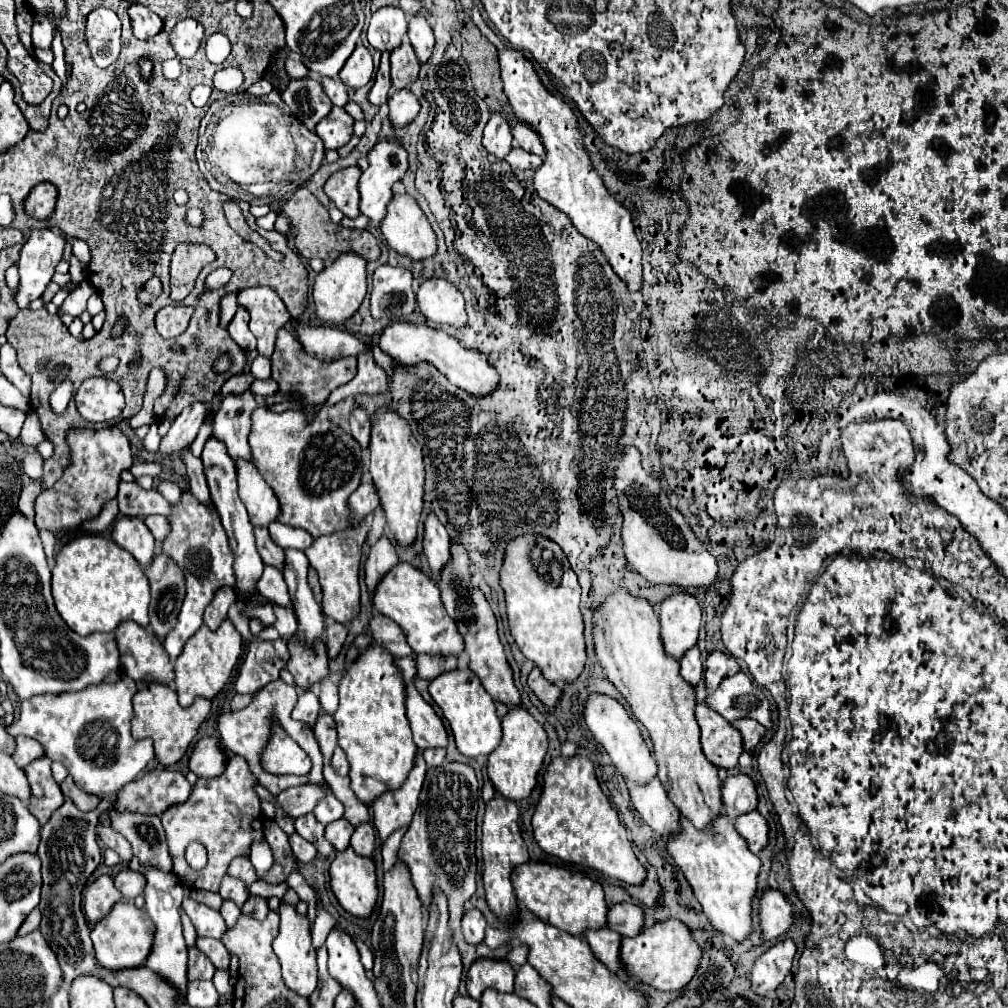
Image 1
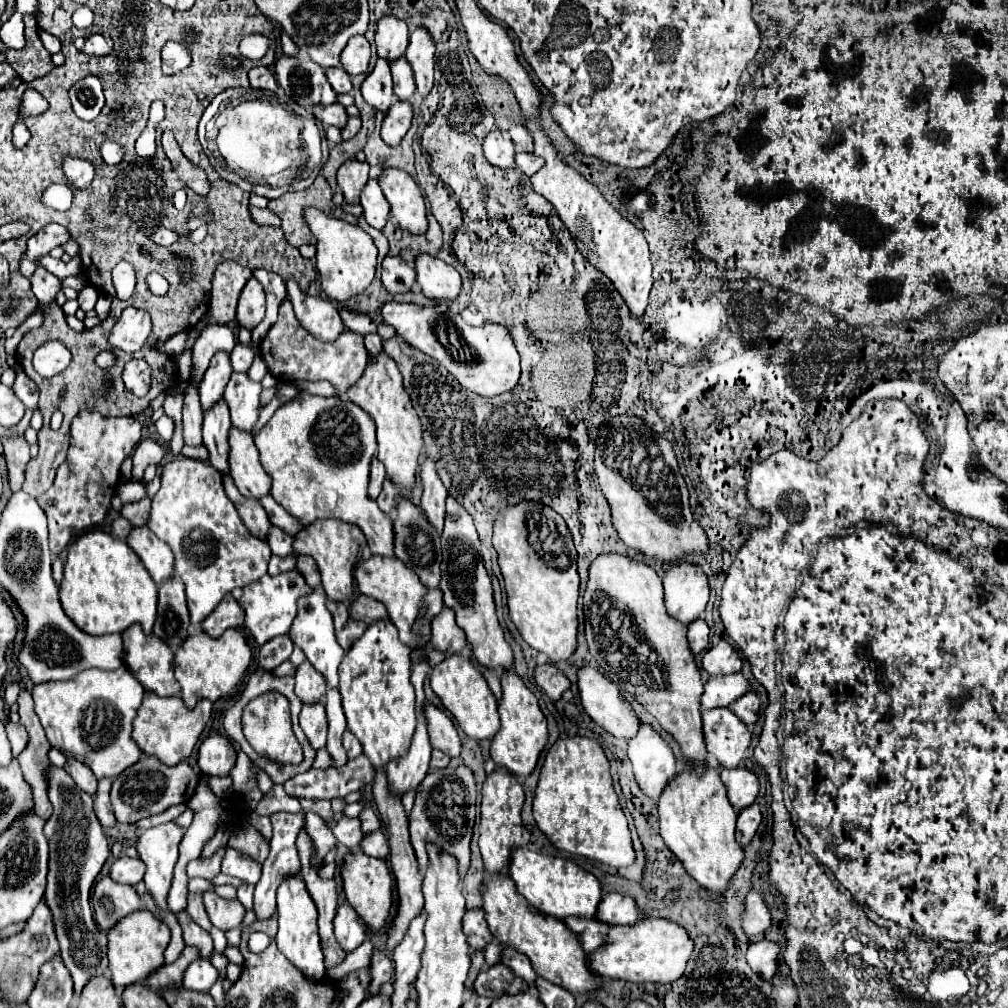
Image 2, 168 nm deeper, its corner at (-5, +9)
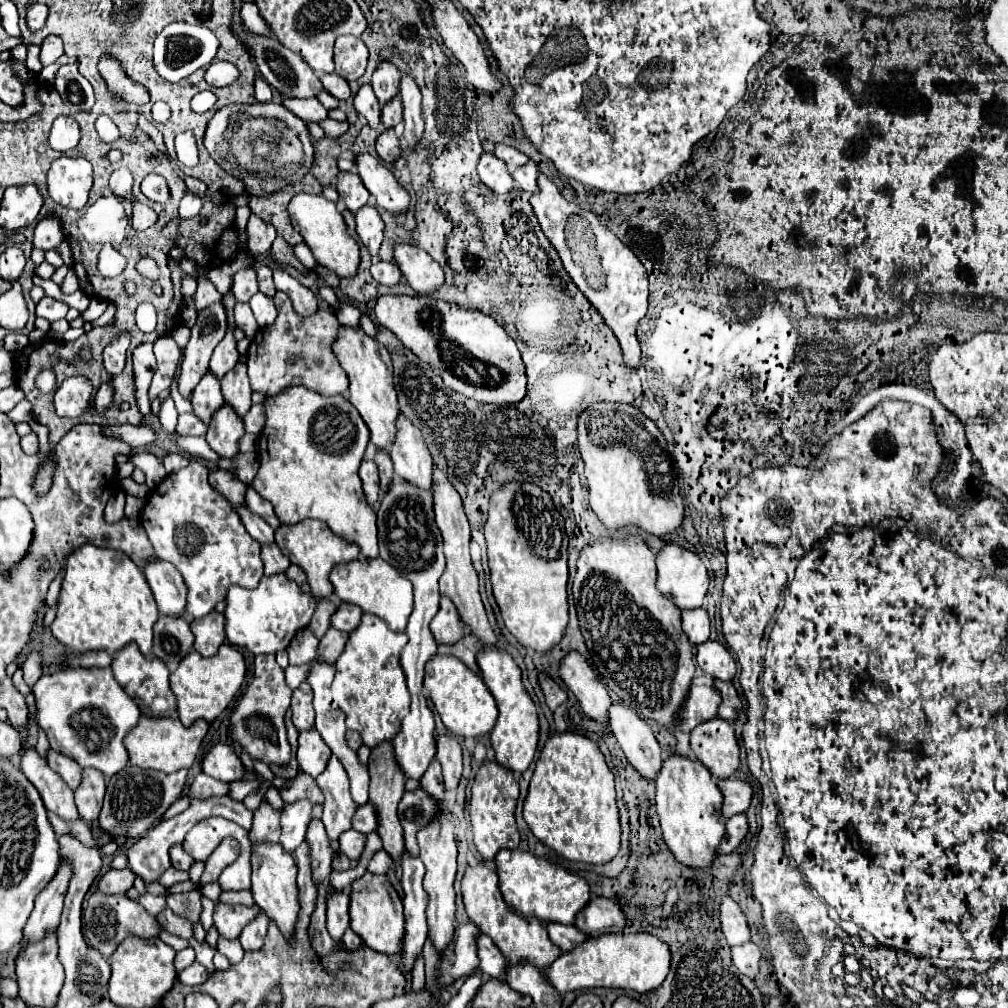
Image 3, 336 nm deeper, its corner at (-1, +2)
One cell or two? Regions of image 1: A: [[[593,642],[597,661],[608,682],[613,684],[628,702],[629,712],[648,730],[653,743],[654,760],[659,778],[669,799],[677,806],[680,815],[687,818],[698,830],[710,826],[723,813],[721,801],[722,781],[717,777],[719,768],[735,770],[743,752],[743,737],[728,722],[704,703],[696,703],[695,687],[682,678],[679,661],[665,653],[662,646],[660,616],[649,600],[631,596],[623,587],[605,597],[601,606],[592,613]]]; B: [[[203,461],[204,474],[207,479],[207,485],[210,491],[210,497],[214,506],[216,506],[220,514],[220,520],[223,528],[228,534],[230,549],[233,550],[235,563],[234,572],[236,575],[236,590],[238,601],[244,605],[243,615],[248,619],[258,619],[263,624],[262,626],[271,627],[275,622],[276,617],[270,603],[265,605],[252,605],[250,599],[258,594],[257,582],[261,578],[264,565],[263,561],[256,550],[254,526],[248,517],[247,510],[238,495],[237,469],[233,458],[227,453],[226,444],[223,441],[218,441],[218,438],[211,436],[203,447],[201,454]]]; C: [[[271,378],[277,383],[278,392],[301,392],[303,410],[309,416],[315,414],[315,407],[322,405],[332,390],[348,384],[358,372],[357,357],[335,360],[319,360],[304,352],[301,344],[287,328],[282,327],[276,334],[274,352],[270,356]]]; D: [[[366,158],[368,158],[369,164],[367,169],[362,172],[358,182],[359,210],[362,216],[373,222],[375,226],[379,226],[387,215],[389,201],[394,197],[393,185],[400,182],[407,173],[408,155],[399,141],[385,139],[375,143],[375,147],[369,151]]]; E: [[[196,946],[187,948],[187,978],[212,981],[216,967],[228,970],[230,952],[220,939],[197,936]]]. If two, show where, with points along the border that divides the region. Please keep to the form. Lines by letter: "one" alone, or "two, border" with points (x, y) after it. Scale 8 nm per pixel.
A: two, border (697, 704), (694, 713), (699, 728), (702, 753), (718, 768)
B: one
C: one
D: one
E: two, border (196, 946), (206, 956), (215, 967)

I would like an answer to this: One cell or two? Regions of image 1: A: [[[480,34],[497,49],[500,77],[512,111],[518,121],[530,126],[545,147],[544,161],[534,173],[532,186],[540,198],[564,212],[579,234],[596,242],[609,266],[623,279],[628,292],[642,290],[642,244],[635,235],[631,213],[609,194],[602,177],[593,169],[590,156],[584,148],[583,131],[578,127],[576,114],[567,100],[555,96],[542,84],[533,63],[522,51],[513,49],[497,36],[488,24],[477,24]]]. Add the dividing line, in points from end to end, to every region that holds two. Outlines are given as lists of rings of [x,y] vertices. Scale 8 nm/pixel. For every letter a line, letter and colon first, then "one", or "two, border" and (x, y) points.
A: one

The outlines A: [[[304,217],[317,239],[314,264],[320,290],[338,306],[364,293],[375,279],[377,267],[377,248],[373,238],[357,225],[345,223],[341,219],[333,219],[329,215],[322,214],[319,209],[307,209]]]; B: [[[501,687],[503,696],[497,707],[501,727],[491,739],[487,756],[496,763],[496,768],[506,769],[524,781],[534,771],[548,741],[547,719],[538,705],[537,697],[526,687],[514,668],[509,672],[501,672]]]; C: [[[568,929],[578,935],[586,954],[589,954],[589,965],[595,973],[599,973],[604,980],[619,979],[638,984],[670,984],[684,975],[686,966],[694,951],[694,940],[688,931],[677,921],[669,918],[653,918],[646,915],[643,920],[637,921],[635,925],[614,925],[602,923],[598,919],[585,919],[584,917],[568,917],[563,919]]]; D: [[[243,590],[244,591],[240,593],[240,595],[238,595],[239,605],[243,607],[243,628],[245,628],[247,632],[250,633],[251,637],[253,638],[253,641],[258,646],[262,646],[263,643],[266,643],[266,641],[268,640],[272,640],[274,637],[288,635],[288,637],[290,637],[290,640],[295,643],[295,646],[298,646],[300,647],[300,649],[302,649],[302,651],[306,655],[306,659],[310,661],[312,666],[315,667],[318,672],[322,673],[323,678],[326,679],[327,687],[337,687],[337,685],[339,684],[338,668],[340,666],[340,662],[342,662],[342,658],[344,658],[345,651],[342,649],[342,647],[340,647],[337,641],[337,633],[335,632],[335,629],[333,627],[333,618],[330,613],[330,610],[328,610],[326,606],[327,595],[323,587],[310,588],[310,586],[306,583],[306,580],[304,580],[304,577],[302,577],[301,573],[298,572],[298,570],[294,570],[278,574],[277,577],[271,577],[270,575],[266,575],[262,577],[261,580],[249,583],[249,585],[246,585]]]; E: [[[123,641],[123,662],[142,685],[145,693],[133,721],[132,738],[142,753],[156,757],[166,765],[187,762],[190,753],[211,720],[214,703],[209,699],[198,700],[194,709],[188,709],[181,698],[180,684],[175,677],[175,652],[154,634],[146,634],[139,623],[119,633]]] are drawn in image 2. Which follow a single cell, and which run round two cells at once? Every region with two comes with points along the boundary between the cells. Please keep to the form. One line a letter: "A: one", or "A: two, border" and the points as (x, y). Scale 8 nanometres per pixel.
A: one
B: one
C: two, border (611, 926), (605, 943), (589, 954)
D: two, border (311, 588), (296, 601), (296, 614), (287, 630), (287, 634)
E: two, border (145, 691), (151, 690), (161, 696), (178, 694)

